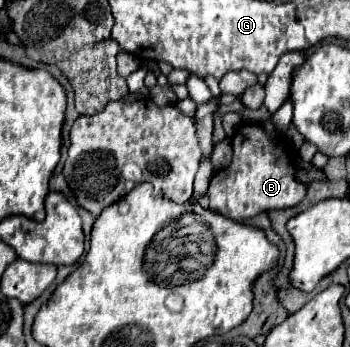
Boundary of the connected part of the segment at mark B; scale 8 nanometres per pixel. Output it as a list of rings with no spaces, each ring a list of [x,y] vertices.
[[[243,124],[233,136],[232,146],[232,164],[210,182],[210,210],[240,222],[260,212],[296,206],[306,196],[306,186],[294,178],[293,155],[286,143],[280,146],[260,126]]]

